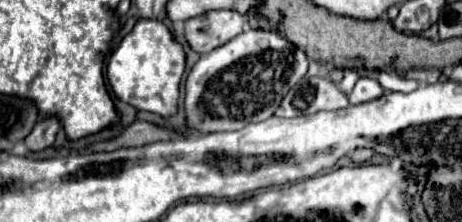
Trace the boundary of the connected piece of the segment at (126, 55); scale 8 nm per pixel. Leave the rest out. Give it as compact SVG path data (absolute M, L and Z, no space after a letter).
M137 19L131 33L127 33L107 61L107 81L117 99L135 109L151 111L169 117L177 111L179 81L185 71L185 53L171 37L169 29L157 19Z

